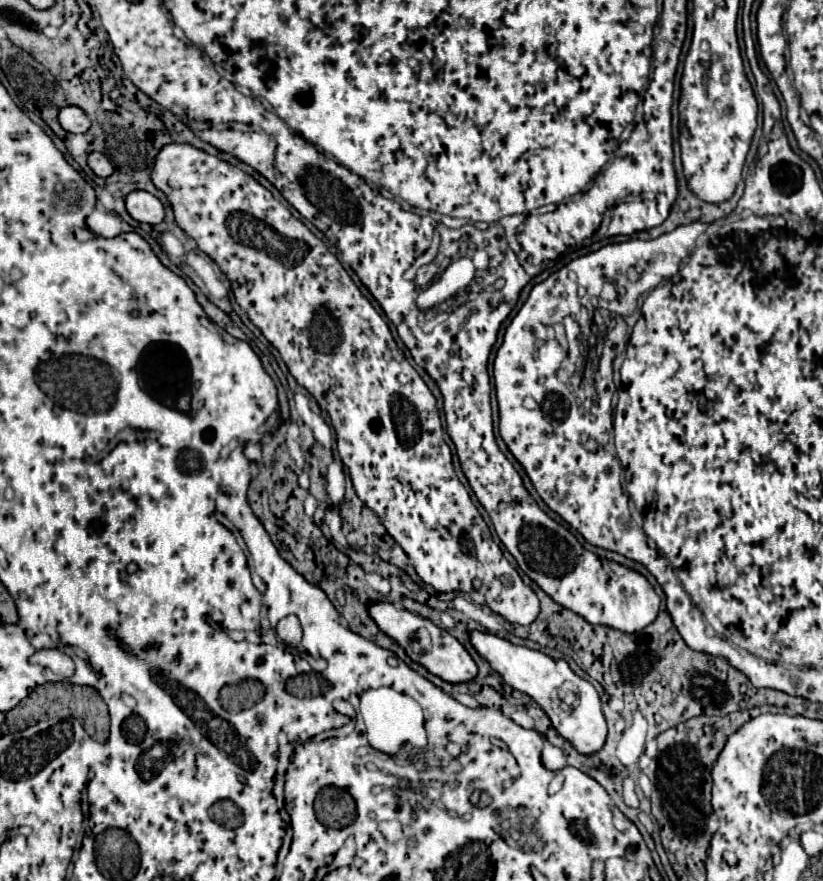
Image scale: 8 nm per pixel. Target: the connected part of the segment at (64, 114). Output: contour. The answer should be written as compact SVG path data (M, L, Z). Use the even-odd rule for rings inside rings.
M64 107L58 115L60 125L68 133L86 133L90 129L88 115L80 107Z

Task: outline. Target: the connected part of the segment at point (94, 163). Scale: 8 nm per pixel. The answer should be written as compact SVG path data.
M90 153L88 165L90 165L90 169L92 169L98 177L110 177L112 171L114 171L112 165L110 165L110 161L108 161L102 153Z

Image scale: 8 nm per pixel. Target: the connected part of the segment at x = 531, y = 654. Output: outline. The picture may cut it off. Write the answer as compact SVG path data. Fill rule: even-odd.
M472 631L470 641L474 649L484 657L490 667L516 691L530 695L542 711L550 717L552 727L570 741L578 753L592 755L600 751L606 743L606 719L600 705L600 695L596 693L594 685L582 677L578 677L564 659L552 659L540 651L514 645L498 635Z

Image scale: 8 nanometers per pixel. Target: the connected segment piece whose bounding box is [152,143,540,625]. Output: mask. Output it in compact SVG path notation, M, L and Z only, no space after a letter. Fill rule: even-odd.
M166 145L156 157L152 181L168 197L176 223L226 273L234 297L246 309L248 319L280 351L296 381L328 411L338 435L338 453L350 471L358 497L372 511L378 511L386 531L392 533L414 563L418 577L442 593L470 593L478 583L482 585L486 605L494 613L510 623L530 625L540 613L538 597L524 585L518 571L494 543L486 521L456 477L434 395L398 349L386 321L360 293L324 241L312 235L300 219L250 175L192 145Z

